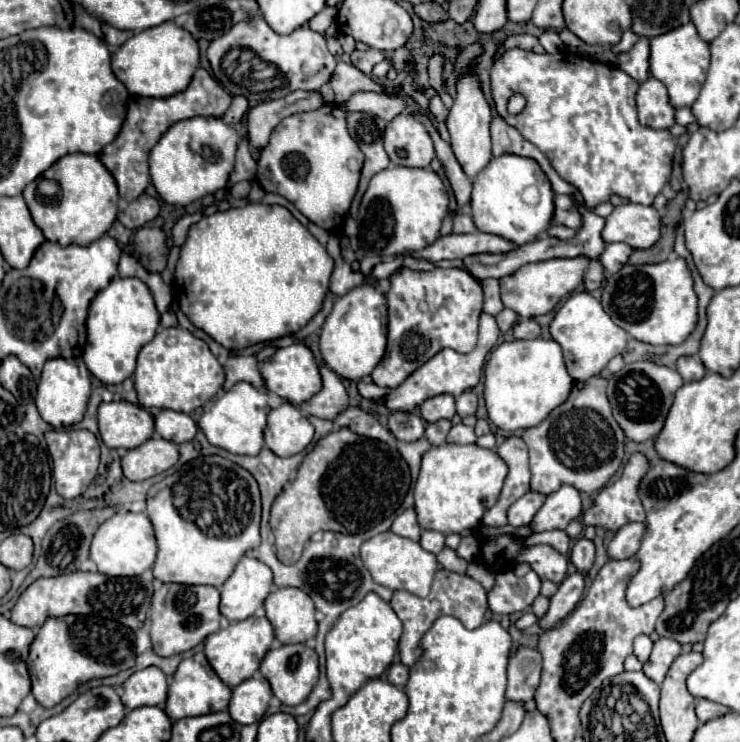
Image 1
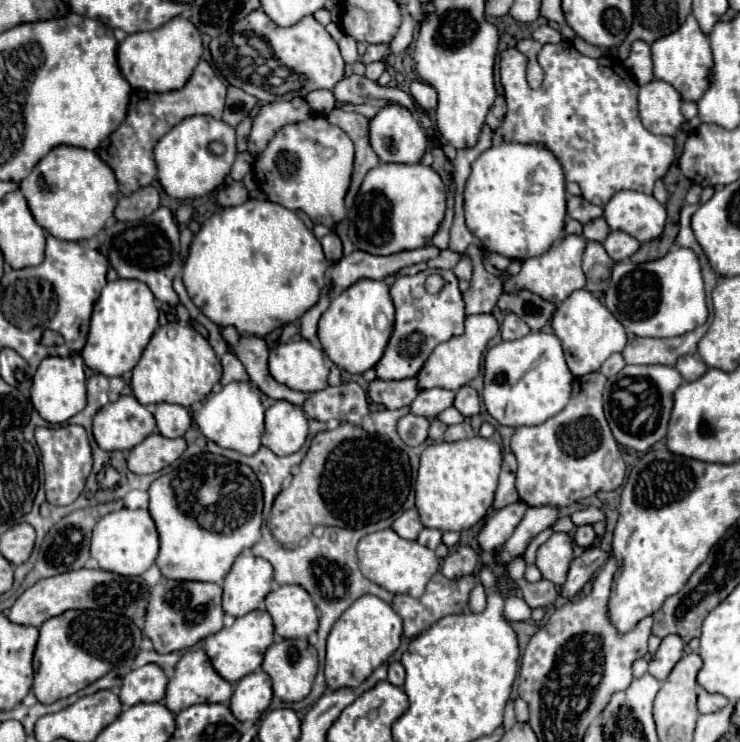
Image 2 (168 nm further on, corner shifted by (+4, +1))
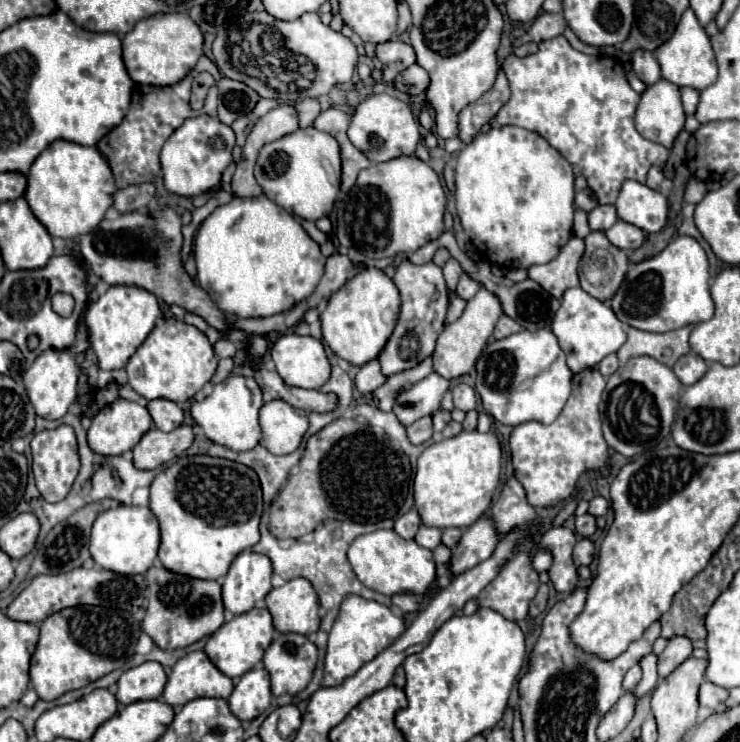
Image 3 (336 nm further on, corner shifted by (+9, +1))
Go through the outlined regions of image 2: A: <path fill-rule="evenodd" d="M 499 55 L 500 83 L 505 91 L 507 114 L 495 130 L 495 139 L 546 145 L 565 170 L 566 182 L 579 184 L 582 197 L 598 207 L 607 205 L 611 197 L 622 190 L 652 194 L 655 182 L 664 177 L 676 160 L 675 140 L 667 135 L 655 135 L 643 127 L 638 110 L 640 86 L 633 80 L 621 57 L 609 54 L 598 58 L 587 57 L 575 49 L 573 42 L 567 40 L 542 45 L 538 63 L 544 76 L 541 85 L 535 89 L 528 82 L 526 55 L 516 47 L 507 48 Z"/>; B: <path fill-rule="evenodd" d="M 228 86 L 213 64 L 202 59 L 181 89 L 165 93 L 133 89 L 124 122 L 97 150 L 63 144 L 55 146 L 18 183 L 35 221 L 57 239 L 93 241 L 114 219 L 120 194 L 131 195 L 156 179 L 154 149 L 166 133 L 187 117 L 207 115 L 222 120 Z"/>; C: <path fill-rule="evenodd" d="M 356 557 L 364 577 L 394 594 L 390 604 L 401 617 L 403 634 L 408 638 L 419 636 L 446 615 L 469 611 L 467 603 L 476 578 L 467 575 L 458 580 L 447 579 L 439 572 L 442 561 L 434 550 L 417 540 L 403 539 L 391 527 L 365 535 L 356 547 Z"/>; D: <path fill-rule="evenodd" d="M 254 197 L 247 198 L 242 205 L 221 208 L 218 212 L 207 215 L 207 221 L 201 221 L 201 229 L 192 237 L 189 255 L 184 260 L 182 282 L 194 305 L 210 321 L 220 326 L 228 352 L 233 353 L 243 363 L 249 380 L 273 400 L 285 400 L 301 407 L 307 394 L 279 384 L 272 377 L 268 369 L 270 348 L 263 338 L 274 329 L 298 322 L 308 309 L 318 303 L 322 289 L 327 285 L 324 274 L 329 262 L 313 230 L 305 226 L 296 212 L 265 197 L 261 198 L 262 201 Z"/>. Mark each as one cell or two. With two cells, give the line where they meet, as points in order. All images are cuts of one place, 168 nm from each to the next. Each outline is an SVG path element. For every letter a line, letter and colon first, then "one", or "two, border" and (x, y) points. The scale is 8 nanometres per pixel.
A: one
B: two, border (96, 150), (96, 154), (114, 174), (120, 193)
C: two, border (438, 572), (427, 582), (419, 596), (403, 593), (394, 595)
D: two, border (220, 326), (233, 325), (242, 333), (253, 333), (263, 337)

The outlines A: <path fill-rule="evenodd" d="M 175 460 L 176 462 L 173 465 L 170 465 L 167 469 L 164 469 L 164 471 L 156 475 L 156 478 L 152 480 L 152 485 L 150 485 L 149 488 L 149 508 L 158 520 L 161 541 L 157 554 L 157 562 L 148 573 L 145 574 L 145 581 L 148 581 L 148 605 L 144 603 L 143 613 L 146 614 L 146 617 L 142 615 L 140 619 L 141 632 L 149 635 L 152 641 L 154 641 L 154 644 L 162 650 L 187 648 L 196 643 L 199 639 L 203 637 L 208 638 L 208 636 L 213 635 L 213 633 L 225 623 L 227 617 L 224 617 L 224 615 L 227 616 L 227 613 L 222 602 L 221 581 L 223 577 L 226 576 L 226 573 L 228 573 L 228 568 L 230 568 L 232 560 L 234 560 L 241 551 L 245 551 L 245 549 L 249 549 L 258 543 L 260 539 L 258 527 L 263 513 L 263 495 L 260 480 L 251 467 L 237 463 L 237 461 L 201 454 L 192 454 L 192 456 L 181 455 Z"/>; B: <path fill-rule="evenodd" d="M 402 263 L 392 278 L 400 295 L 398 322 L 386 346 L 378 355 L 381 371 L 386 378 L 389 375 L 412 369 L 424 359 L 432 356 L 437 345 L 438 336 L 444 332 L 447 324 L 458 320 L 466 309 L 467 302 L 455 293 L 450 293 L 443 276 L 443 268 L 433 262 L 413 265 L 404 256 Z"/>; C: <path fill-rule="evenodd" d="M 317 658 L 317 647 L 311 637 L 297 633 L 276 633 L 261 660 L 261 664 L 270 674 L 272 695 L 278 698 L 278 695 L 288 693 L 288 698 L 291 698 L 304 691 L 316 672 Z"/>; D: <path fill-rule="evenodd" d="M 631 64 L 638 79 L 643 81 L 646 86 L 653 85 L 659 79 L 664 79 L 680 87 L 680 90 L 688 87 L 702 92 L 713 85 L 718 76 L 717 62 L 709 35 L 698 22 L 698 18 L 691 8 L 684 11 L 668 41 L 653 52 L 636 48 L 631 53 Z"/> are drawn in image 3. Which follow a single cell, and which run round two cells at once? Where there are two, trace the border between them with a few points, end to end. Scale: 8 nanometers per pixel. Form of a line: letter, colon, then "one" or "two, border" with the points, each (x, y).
A: two, border (156, 562), (173, 572), (194, 578), (220, 581)
B: two, border (450, 293), (448, 295), (448, 308), (444, 321), (446, 324)
C: one
D: two, border (653, 51), (655, 60), (659, 64), (661, 78)

